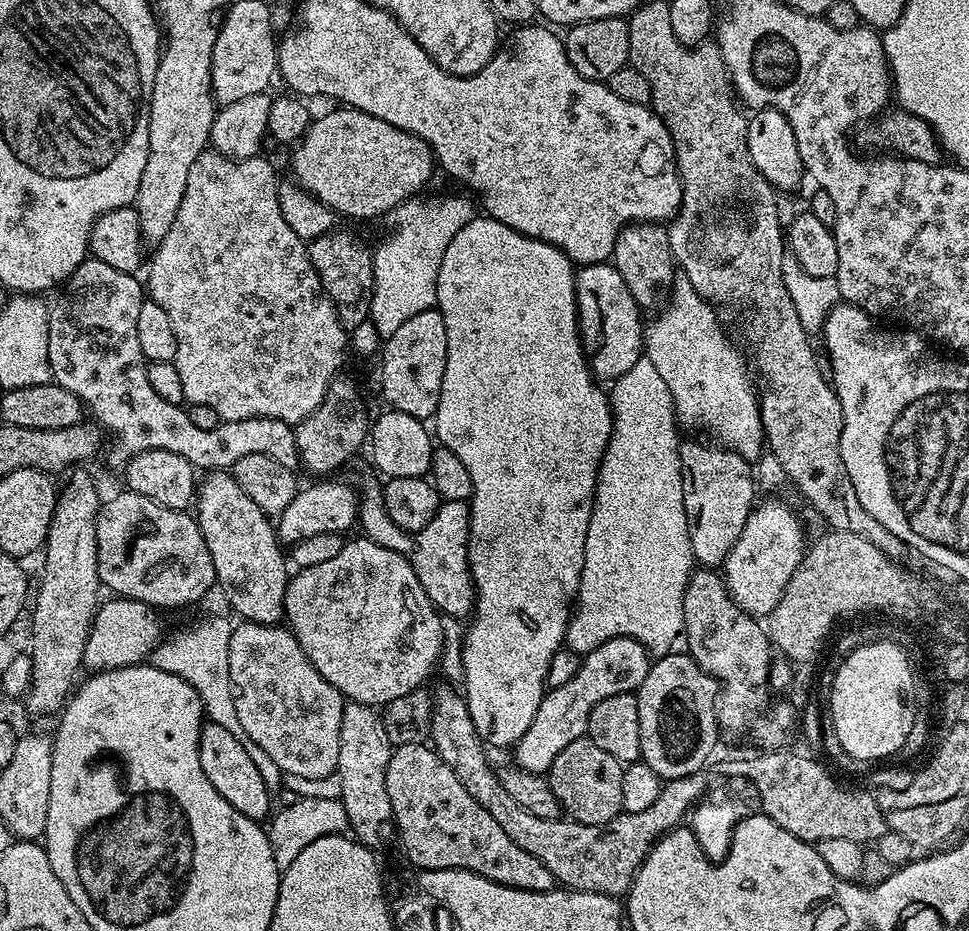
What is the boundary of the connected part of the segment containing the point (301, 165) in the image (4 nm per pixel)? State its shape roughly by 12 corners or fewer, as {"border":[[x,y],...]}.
{"border":[[336,106],[292,172],[341,217],[391,213],[428,184],[432,147]]}

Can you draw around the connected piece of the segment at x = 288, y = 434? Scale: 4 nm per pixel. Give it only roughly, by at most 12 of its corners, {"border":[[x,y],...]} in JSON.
{"border":[[85,258],[48,309],[52,380],[116,441],[197,470],[249,454],[301,467],[274,418],[198,430],[154,394],[146,288]]}

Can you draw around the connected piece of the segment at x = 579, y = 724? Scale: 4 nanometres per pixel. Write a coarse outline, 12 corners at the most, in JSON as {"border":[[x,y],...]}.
{"border":[[612,638],[548,688],[515,745],[515,767],[547,773],[585,739],[602,698],[635,693],[650,667],[642,642]]}

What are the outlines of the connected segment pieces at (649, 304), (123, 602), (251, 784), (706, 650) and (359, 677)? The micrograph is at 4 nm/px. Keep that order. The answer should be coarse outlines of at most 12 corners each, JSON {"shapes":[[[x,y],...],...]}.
{"shapes":[[[633,222],[610,260],[641,309],[669,303],[678,265],[663,223]],[[110,598],[84,651],[90,672],[149,659],[162,639],[157,611]],[[231,728],[200,729],[202,771],[238,814],[260,822],[274,796]],[[693,571],[687,655],[720,685],[721,733],[770,693],[774,649],[719,571]],[[370,539],[289,579],[284,620],[353,704],[425,687],[441,613]]]}

